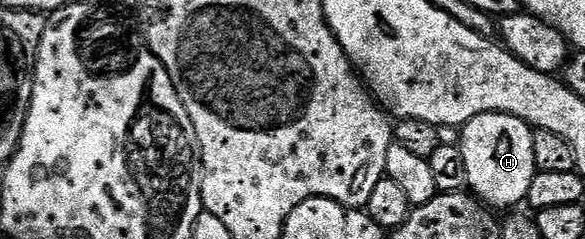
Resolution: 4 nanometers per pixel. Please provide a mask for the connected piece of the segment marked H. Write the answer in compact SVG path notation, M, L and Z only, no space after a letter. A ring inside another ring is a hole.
M481 113L461 126L461 133L469 192L495 210L523 204L536 172L532 155L534 129L507 113Z

